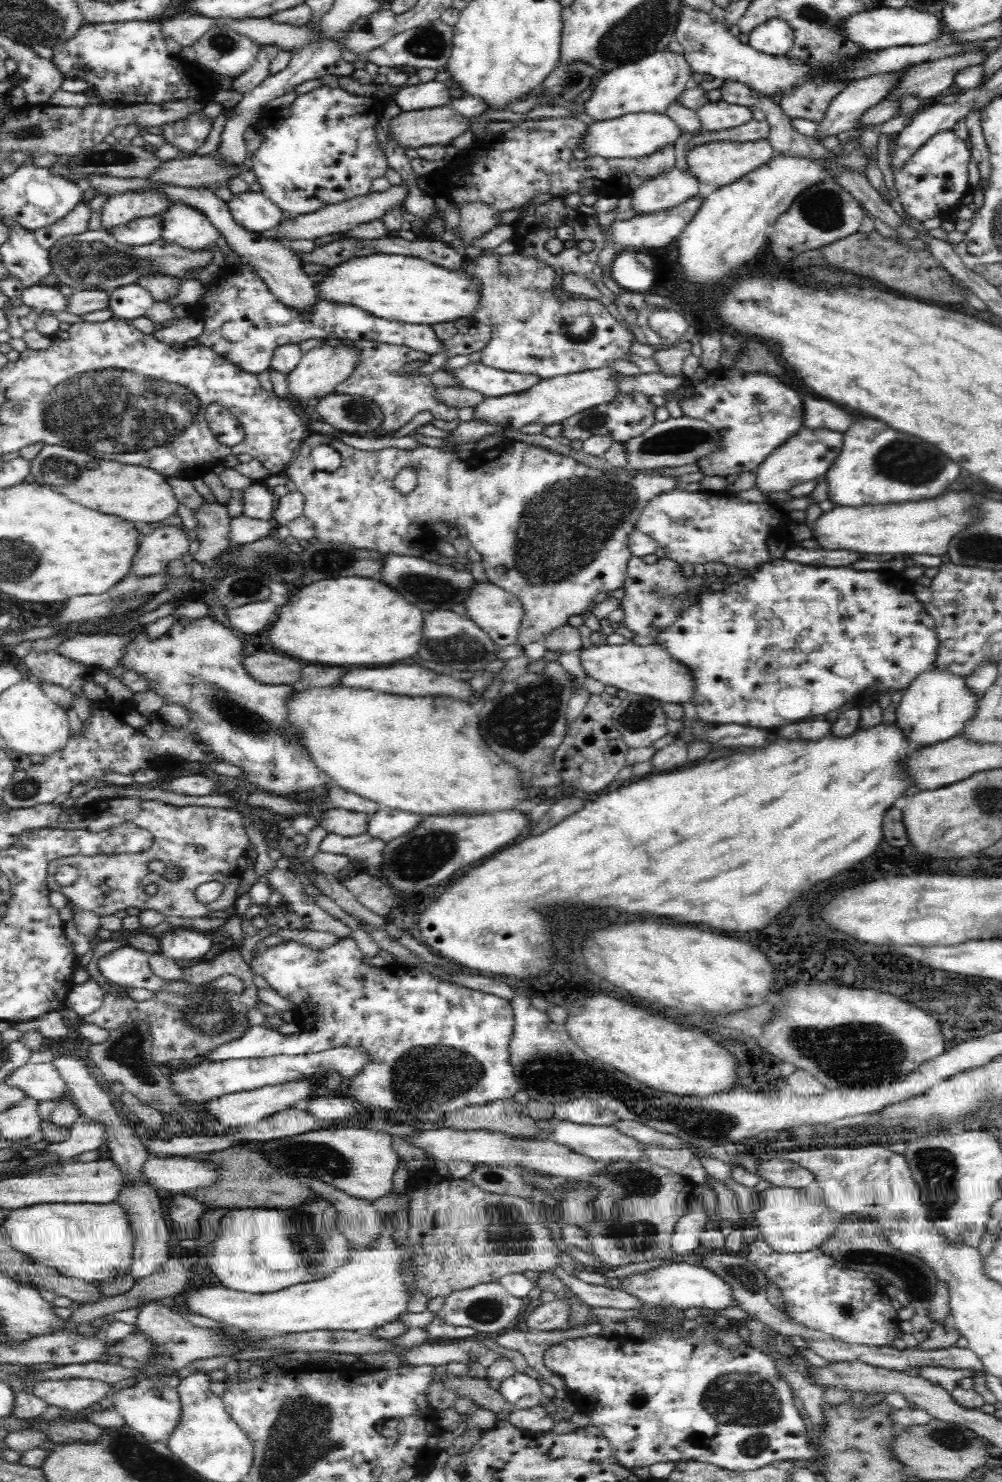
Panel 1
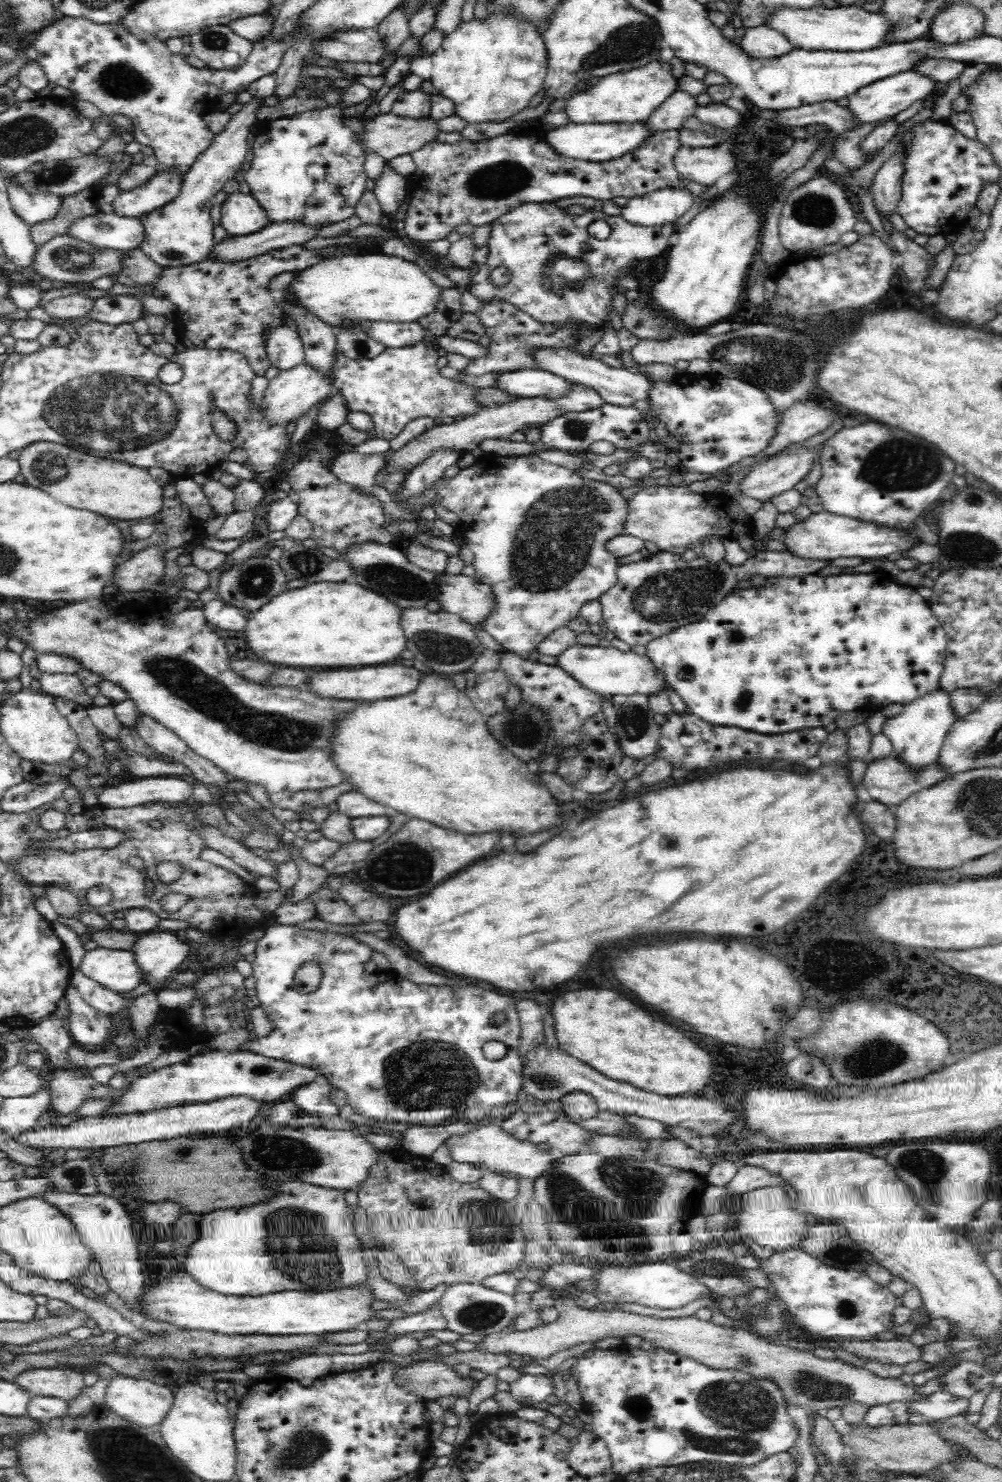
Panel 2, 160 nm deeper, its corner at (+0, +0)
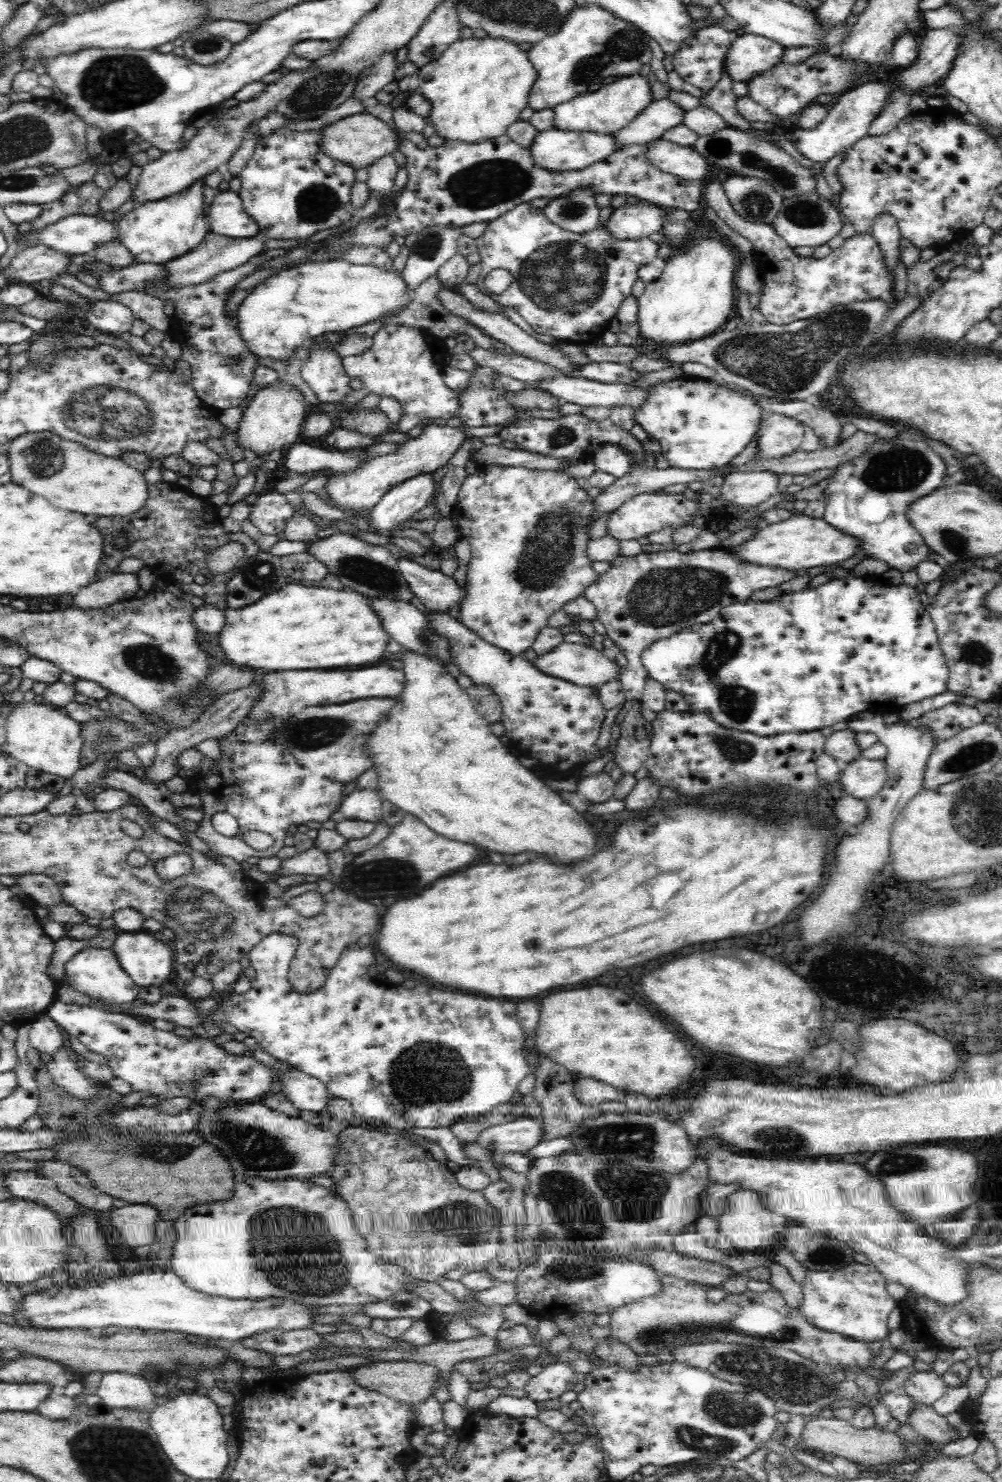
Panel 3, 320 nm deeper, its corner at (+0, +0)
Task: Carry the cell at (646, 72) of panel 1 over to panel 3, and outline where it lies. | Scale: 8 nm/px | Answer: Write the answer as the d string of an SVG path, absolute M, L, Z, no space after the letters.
M642 76L622 77L622 80L612 80L612 84L603 84L583 95L576 95L568 102L560 103L553 108L554 118L552 127L562 131L588 131L596 134L612 135L622 130L632 122L632 118L644 110L652 100L650 86Z

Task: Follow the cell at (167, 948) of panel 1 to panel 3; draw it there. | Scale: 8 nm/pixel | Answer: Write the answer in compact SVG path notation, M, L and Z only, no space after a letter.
M117 932L110 947L124 972L140 986L159 986L172 970L172 948L149 934Z

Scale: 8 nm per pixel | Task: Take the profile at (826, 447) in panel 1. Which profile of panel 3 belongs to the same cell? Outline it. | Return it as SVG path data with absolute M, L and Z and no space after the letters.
M733 471L723 477L716 500L745 508L757 507L778 491L777 486L778 479L770 471Z

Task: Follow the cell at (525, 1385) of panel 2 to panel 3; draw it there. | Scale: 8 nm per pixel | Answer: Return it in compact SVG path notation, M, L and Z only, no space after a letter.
M557 1361L542 1366L541 1372L528 1381L525 1390L534 1402L552 1400L566 1392L568 1382L576 1381L577 1374L568 1362Z

